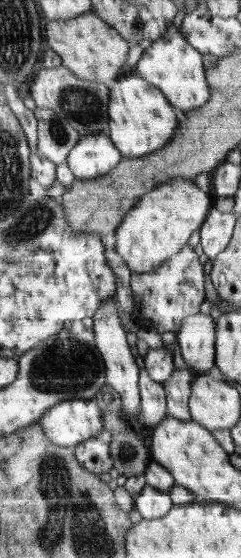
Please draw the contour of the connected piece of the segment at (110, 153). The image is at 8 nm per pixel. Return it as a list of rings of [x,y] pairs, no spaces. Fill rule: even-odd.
[[[98,132],[81,136],[67,163],[76,180],[95,180],[116,170],[123,159],[111,136]]]

